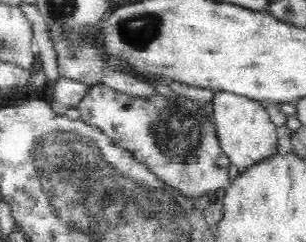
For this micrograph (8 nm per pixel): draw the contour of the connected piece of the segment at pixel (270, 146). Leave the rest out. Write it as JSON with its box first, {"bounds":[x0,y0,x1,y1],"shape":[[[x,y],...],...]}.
{"bounds":[213,92,277,174],"shape":[[[215,92],[213,122],[219,147],[227,155],[234,174],[247,171],[252,165],[263,163],[277,153],[277,127],[271,122],[261,103],[228,92]]]}

